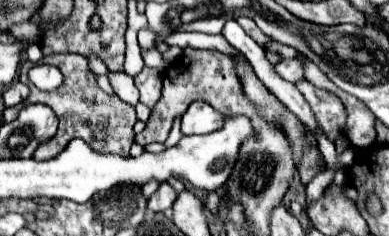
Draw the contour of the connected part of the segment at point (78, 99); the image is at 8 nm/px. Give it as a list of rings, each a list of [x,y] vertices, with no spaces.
[[[48,55],[48,57],[44,57],[44,63],[56,65],[64,75],[64,85],[58,87],[56,91],[40,91],[38,87],[34,87],[30,83],[28,69],[34,67],[32,61],[24,61],[24,65],[20,69],[20,81],[30,87],[30,97],[24,103],[44,103],[56,113],[56,117],[60,121],[56,135],[34,151],[34,159],[46,161],[46,159],[56,157],[68,145],[68,139],[74,139],[74,137],[88,141],[92,147],[96,147],[96,151],[108,151],[108,153],[126,157],[130,151],[130,145],[134,143],[132,127],[138,121],[134,107],[120,101],[116,95],[106,95],[98,87],[96,75],[88,67],[88,59],[82,55]]]

